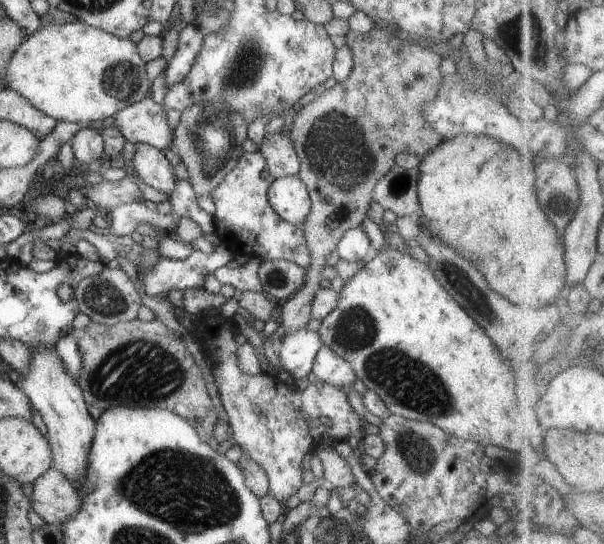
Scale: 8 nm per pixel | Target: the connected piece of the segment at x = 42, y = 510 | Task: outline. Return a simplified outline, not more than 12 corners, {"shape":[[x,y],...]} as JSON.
{"shape":[[54,466],[33,481],[32,511],[46,524],[73,516],[81,502]]}

